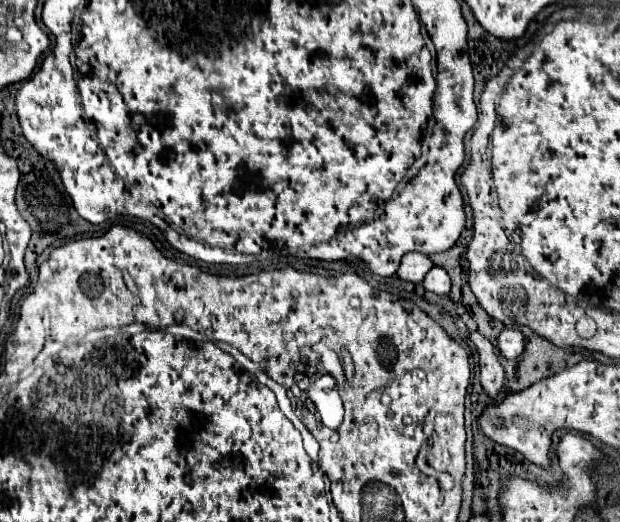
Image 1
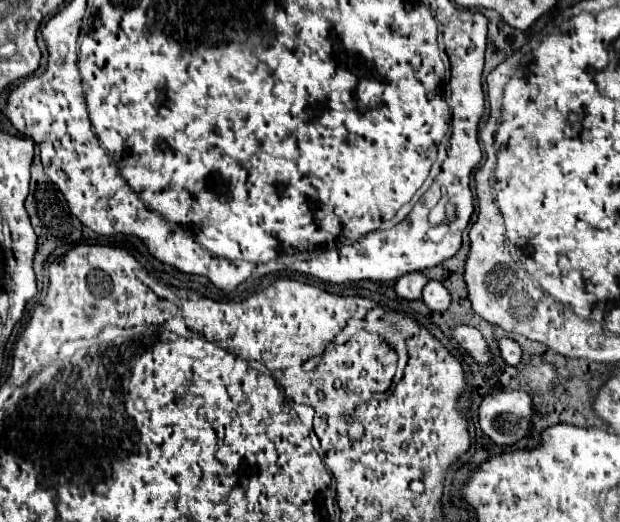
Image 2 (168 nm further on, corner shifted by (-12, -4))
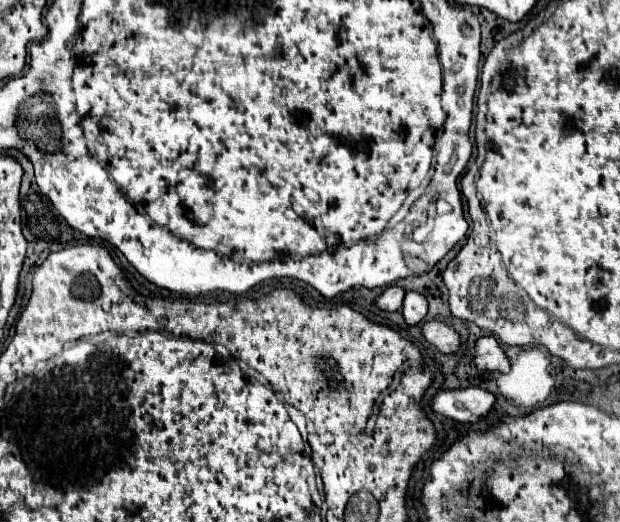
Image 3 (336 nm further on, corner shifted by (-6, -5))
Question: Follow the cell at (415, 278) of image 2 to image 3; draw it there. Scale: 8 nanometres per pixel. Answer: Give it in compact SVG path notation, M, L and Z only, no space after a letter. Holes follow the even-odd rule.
M386 287L384 293L376 299L376 307L382 311L398 311L402 305L404 289L400 287Z

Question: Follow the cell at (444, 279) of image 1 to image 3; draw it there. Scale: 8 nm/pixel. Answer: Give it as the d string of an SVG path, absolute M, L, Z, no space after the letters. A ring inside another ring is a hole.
M416 291L406 293L404 295L404 303L400 307L400 313L402 313L402 317L404 317L404 321L408 325L418 325L424 319L424 315L428 313L428 301L426 301L426 297L416 293Z

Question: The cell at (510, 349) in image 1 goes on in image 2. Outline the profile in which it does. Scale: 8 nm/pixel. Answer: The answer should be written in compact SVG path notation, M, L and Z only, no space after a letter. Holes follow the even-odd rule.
M512 338L500 340L500 352L502 352L502 358L506 360L506 364L510 364L510 366L518 366L522 360L522 348Z

